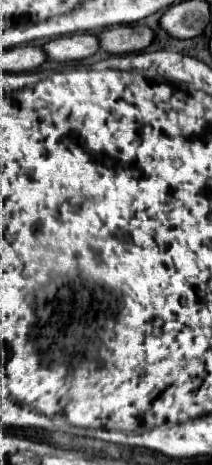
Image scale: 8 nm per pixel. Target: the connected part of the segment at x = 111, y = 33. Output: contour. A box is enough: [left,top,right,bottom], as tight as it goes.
[98,26,156,54]

